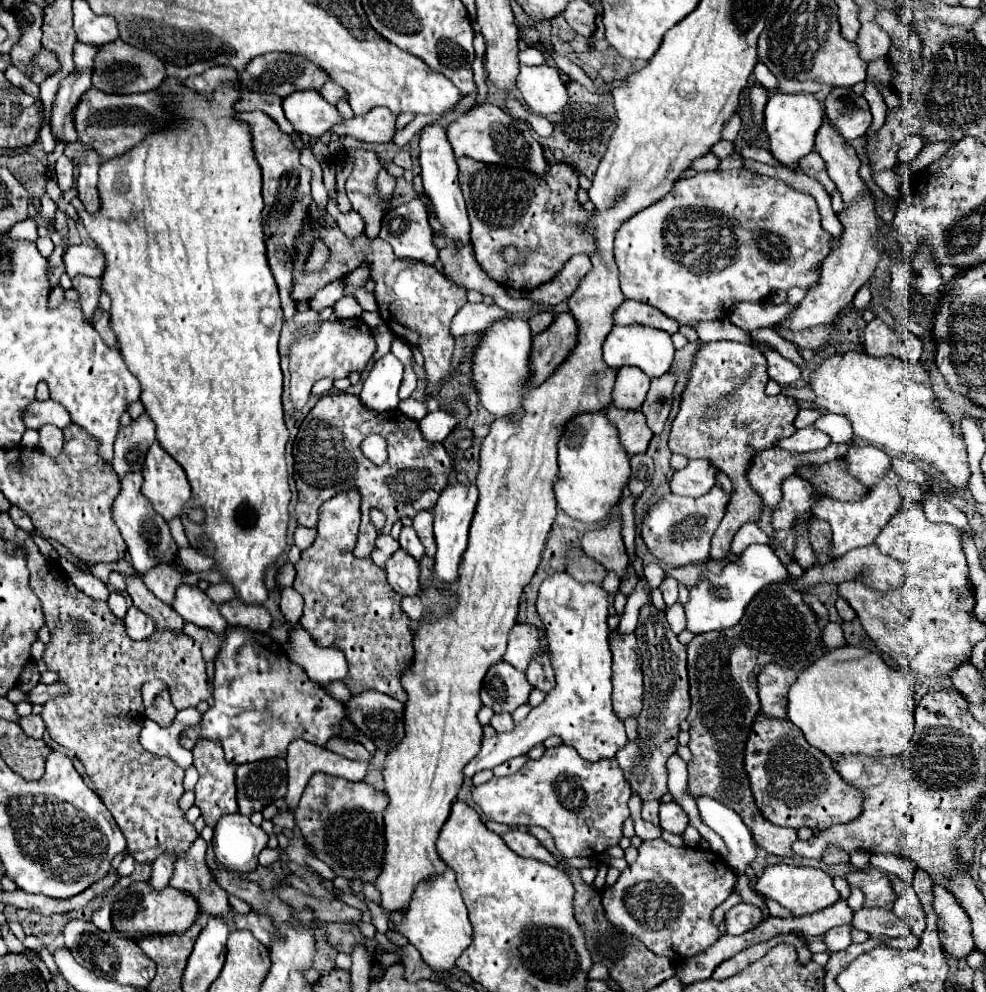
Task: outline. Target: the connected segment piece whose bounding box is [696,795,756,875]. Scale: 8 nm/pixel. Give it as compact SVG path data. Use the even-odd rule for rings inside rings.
M704 795L696 797L696 807L700 819L712 831L716 831L724 839L726 847L730 849L730 855L726 857L728 867L732 867L738 875L742 875L746 865L750 865L756 857L756 845L752 841L752 833L748 831L740 815L730 807L716 803L716 799Z

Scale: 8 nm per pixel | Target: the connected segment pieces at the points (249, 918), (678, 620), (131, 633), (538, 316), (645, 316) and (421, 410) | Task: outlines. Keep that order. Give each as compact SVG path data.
M252 911L248 915L234 913L234 925L236 925L236 929L248 929L266 947L270 947L272 941L274 941L272 921L262 917L262 915L254 915Z
M674 603L672 607L666 609L666 617L668 617L668 623L672 627L672 631L678 635L684 627L686 627L686 617L684 617L684 607L680 603Z
M130 607L126 617L124 617L124 625L126 625L126 633L130 639L134 641L142 641L146 637L150 637L156 629L152 619L148 619L148 615L140 613L136 607Z
M552 311L534 313L534 315L528 319L528 323L530 323L530 327L532 327L532 333L534 333L534 335L538 335L540 331L544 331L552 321L554 321L554 313L552 313Z
M632 299L620 305L620 309L614 315L614 323L616 325L648 325L648 327L662 329L670 335L674 335L680 329L680 323L676 323L674 319L668 319L662 311L656 311L656 307L648 307L646 303L632 301Z
M406 399L406 401L402 401L402 403L398 405L398 409L400 409L406 417L410 417L410 419L414 419L414 421L420 421L420 419L428 413L426 401L416 401L416 399Z

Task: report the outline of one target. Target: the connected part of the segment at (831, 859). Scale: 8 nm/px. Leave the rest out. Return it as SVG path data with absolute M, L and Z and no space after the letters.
M832 847L826 851L824 855L824 863L828 865L836 865L836 863L848 863L850 861L850 855L844 853L844 849L838 849L838 847Z

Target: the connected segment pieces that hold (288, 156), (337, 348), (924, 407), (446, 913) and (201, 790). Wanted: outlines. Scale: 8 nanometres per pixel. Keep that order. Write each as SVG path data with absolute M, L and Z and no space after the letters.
M262 111L252 113L240 113L240 119L250 123L250 131L254 137L254 153L262 167L262 195L264 195L264 209L262 217L266 221L266 249L268 249L268 263L272 269L272 275L276 279L276 285L280 289L282 299L282 311L284 319L292 319L296 313L296 303L290 297L292 291L292 253L294 253L294 237L302 231L302 221L306 219L306 213L312 203L310 195L310 177L312 171L302 167L300 163L300 151L294 147L290 135L282 133L280 127Z
M336 319L336 321L322 321L318 335L314 337L298 337L292 343L290 351L290 397L296 409L302 409L310 397L312 385L322 379L342 379L348 377L352 371L362 371L366 363L372 359L376 351L376 343L372 337L370 327L360 319Z
M864 351L834 353L810 375L810 389L816 395L816 407L844 415L852 423L854 437L926 461L958 489L968 485L970 467L964 439L952 433L950 421L940 409L930 385L914 383L900 357L872 357Z
M446 869L444 875L430 879L428 883L420 883L416 887L414 899L398 929L420 951L422 959L432 969L448 971L448 967L456 965L460 953L472 943L472 925L468 921L468 911L452 869Z
M202 739L200 743L196 743L192 753L194 753L194 765L196 765L198 773L200 773L200 779L198 779L196 787L194 787L194 791L196 791L196 805L200 807L202 817L206 819L206 825L208 827L216 827L216 823L218 823L218 819L222 815L238 811L236 785L234 785L236 765L232 765L232 763L228 763L224 759L224 751L222 751L220 743L216 743L216 741Z

